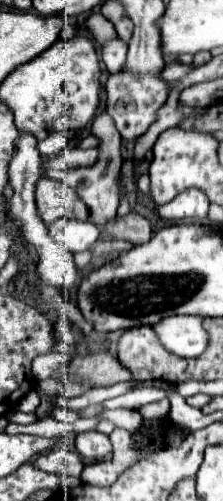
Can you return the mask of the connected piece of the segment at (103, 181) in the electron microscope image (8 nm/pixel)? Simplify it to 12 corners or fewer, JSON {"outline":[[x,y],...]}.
{"outline":[[106,112],[92,134],[100,158],[66,182],[104,232],[118,208],[120,134]]}

